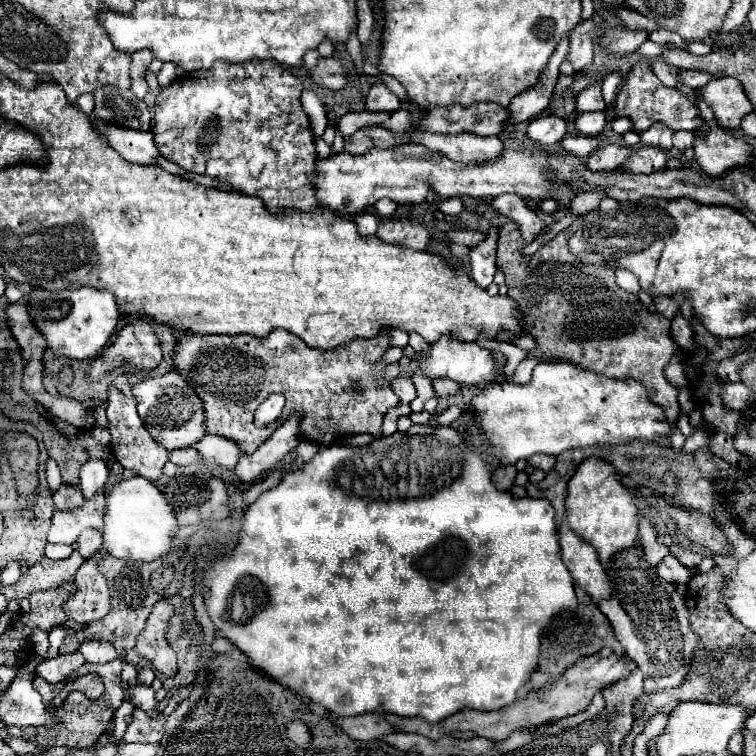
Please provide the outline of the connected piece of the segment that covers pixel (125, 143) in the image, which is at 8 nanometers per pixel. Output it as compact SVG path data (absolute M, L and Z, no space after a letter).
M90 114L92 124L100 128L100 132L106 136L108 144L120 152L122 158L136 162L136 164L156 164L156 158L160 156L152 132L140 132L140 130L128 130L118 128L116 124L106 124L98 120L94 114Z

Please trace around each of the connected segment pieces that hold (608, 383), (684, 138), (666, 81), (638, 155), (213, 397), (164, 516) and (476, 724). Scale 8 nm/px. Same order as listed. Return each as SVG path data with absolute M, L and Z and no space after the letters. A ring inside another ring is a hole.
M540 362L532 372L532 380L524 386L510 382L490 384L472 398L470 408L478 412L478 426L488 436L486 444L502 464L516 464L536 452L558 456L564 450L594 444L630 444L634 440L652 444L656 442L656 436L670 436L672 430L672 426L664 420L664 410L650 400L650 392L644 384L640 384L640 380L612 380L610 376L600 376L598 372L588 372L586 368L568 362Z
M686 130L674 132L674 148L678 150L692 148L692 142L694 142L694 132L686 132Z
M663 61L652 65L652 70L659 80L667 87L674 87L679 81L678 75Z
M640 146L638 150L634 150L632 158L628 158L624 162L622 168L626 168L628 172L634 172L634 174L652 174L652 172L664 170L666 160L668 160L668 156L662 148Z
M382 328L382 330L376 334L376 338L356 338L356 340L352 340L352 342L342 344L342 346L332 348L332 350L310 348L310 346L304 344L298 336L292 336L292 332L284 332L284 330L272 330L272 332L268 334L268 338L256 338L256 336L248 336L248 334L242 334L242 336L214 336L214 334L196 336L196 334L184 332L182 338L180 338L180 342L178 342L178 346L176 346L176 350L174 350L174 358L176 358L176 368L184 374L184 378L188 380L188 384L190 384L190 386L196 390L196 394L204 400L206 430L208 430L210 434L218 434L218 436L226 436L226 438L234 440L236 444L240 444L240 448L242 448L244 454L252 454L252 452L256 452L256 448L260 448L260 446L264 444L264 440L270 436L270 432L272 432L274 428L278 428L284 420L288 420L288 416L292 416L292 414L296 414L296 412L302 414L302 420L300 420L300 432L302 432L302 436L304 436L306 440L318 444L318 446L332 446L332 442L336 442L338 438L344 438L344 436L350 436L350 434L362 434L362 432L368 432L368 434L372 434L374 438L378 438L380 432L382 432L382 416L384 416L390 408L394 408L394 406L400 404L400 398L396 396L396 392L394 392L392 384L386 380L386 376L384 376L384 374L382 374L382 376L376 376L376 374L374 374L374 366L384 358L384 352L386 352L388 348L390 348L390 330L388 330L388 328ZM270 394L284 394L286 404L284 404L282 416L280 416L274 424L268 424L268 426L262 428L262 430L260 430L260 428L254 428L254 422L250 422L250 418L254 416L254 410L256 410Z
M142 476L118 480L112 492L106 498L106 528L104 528L104 544L112 556L120 560L136 560L136 562L152 562L172 552L172 538L178 530L178 520L172 504L166 500L164 492L150 480Z
M604 648L594 656L578 660L572 668L566 670L564 680L556 682L552 686L552 690L548 690L546 694L532 696L532 694L522 692L522 694L518 694L514 704L500 708L500 710L494 710L494 712L480 712L480 710L466 708L466 710L460 710L458 714L454 714L446 720L440 720L436 724L426 722L424 718L400 718L396 714L384 714L384 718L390 720L390 724L396 728L396 732L416 732L416 734L422 734L430 740L438 740L438 738L450 736L454 732L474 732L476 736L482 736L488 740L506 740L510 736L510 732L538 728L546 722L568 718L568 716L574 716L578 712L584 712L588 708L588 704L592 702L592 696L601 691L604 686L614 684L618 678L626 676L628 672L630 672L628 658L618 658L612 654L610 648Z

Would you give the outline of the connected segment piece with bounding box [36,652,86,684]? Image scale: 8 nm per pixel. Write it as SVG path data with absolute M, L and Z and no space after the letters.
M70 652L68 656L56 656L56 658L48 658L48 660L42 660L38 666L36 666L36 674L46 678L48 682L60 682L60 680L66 680L74 670L78 670L82 664L86 664L84 656L80 652Z

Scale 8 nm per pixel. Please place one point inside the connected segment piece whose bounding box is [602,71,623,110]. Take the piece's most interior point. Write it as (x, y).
(611, 82)

